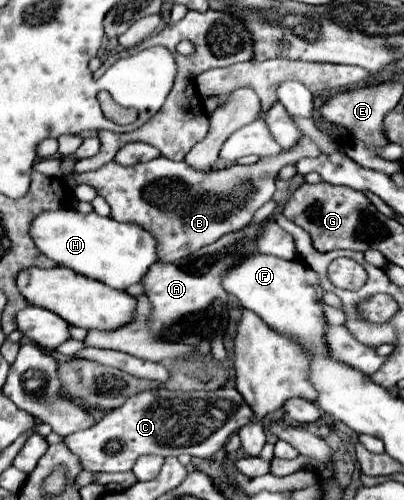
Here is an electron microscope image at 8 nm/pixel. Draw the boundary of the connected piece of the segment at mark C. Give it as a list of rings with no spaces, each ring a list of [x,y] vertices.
[[[152,388],[138,392],[126,400],[120,408],[106,412],[106,416],[96,422],[92,428],[70,434],[64,442],[68,448],[80,456],[84,470],[90,472],[126,472],[132,470],[134,462],[142,454],[158,454],[158,456],[180,456],[190,454],[196,458],[210,458],[218,450],[224,448],[226,440],[238,432],[252,418],[250,406],[244,402],[236,388],[218,388],[218,390],[198,390],[198,392],[178,392],[166,388]]]

